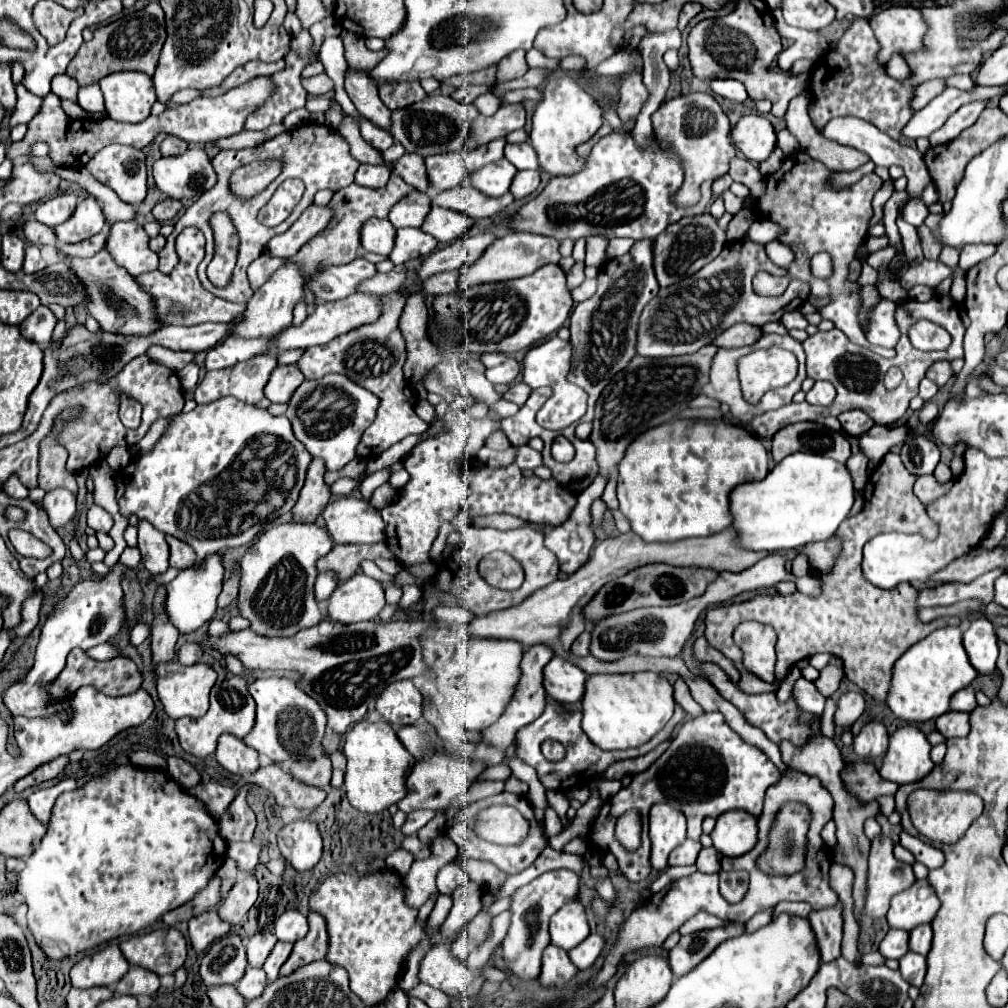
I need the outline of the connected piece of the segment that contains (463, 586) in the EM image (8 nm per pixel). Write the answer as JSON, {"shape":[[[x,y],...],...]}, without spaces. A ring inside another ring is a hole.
{"shape":[[[469,527],[463,533],[463,541],[461,541],[459,549],[455,551],[455,555],[449,561],[445,561],[443,567],[439,569],[439,573],[435,575],[435,579],[433,579],[435,589],[455,595],[459,605],[469,609],[475,617],[485,617],[493,611],[501,611],[501,609],[519,605],[521,601],[525,601],[525,597],[529,597],[529,593],[535,593],[537,589],[543,589],[543,585],[549,585],[557,579],[557,573],[559,573],[557,557],[553,557],[553,553],[549,553],[549,549],[545,549],[543,541],[545,541],[545,533],[535,531],[531,527],[519,527],[519,529],[511,529],[511,531],[499,531],[499,529],[491,529],[491,527]],[[491,551],[505,551],[515,561],[521,563],[521,567],[525,571],[525,581],[519,591],[495,589],[479,577],[477,563]]]}

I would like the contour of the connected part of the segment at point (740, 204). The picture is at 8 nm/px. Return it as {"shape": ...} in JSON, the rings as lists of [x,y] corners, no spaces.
{"shape":[[[725,191],[721,197],[725,199],[725,209],[727,209],[729,213],[739,213],[739,211],[745,207],[745,201],[739,199],[739,197],[735,197],[731,191]]]}

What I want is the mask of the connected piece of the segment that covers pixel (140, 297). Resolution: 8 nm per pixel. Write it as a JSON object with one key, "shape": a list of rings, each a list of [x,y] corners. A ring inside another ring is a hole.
{"shape":[[[101,249],[97,255],[89,259],[69,259],[65,255],[61,255],[61,259],[67,261],[77,273],[77,277],[83,281],[89,295],[87,309],[99,321],[103,331],[121,333],[121,335],[149,335],[157,331],[159,325],[155,321],[149,295],[141,291],[135,279],[125,269],[121,269],[105,249]]]}

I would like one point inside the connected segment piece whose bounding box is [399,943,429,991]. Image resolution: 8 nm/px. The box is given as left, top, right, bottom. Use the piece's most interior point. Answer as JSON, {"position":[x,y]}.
{"position":[408,980]}

